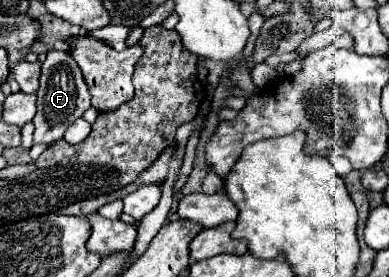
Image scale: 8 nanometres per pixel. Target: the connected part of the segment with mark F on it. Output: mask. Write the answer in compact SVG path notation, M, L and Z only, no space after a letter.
M49 51L41 69L41 87L37 91L37 115L35 123L35 143L51 143L63 139L67 127L77 121L91 107L91 93L83 79L83 73L69 53Z

